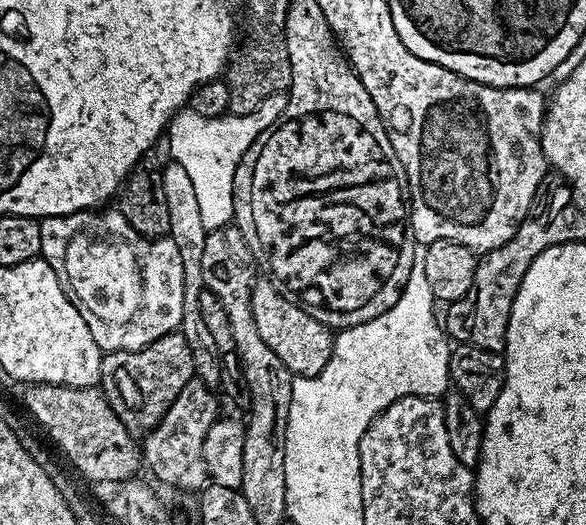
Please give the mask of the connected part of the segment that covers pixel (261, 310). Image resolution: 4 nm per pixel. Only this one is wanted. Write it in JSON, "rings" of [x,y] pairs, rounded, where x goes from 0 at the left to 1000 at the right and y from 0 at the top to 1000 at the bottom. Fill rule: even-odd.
{"rings":[[[437,533],[428,549],[428,583],[432,585],[432,611],[439,615],[439,630],[452,657],[480,691],[503,718],[532,718],[541,714],[561,691],[565,670],[572,659],[568,630],[555,615],[534,608],[505,573],[497,573],[476,554],[468,533]]]}

